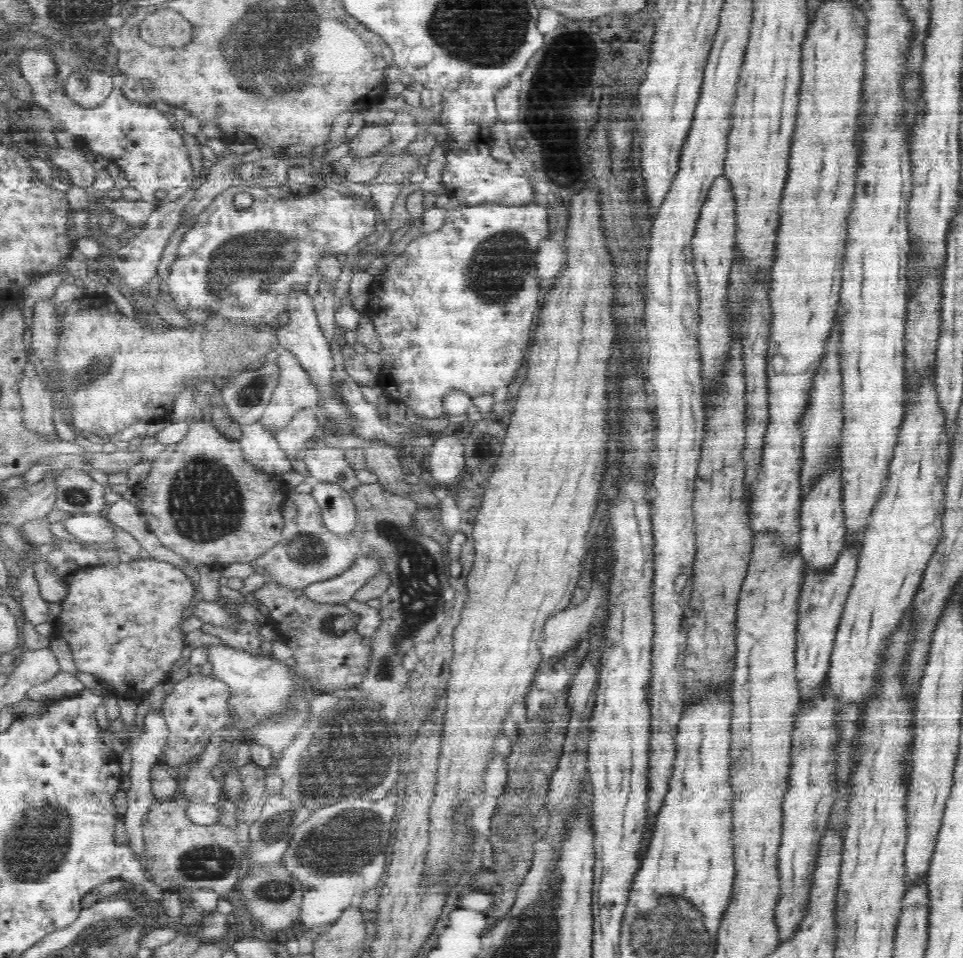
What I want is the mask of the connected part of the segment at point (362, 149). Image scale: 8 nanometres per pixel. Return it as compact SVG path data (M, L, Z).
M388 122L364 125L355 136L350 139L350 154L370 157L378 148L386 146L392 140Z

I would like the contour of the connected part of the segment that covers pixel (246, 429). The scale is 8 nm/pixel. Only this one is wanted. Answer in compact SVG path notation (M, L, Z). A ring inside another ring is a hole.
M260 421L251 424L238 423L238 430L243 451L247 453L248 460L258 465L256 469L278 474L291 470L292 464L278 446L274 431L264 427Z

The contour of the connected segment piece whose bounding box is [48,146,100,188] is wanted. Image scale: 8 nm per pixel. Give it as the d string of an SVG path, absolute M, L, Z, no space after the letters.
M59 146L52 150L48 156L48 162L53 167L68 171L70 182L83 188L92 186L100 172L88 162L80 150L72 146L68 148Z

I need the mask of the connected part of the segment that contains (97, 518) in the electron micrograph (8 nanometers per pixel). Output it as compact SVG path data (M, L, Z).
M84 512L84 514L70 514L64 520L59 521L68 534L72 534L78 541L90 542L90 540L110 540L112 527L104 518L104 514L96 512Z

